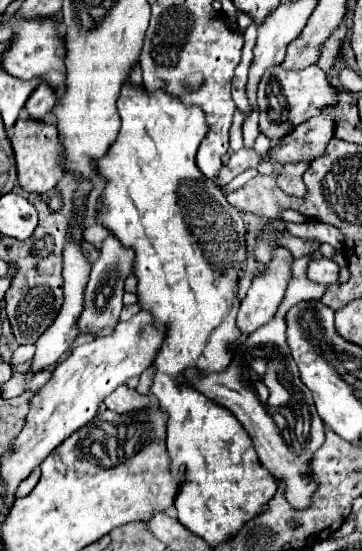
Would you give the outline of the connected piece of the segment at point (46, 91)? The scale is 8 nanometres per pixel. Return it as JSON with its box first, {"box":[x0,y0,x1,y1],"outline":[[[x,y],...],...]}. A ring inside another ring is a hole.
{"box":[24,84,58,124],"outline":[[[40,84],[28,98],[24,110],[28,112],[30,118],[43,120],[46,124],[55,124],[55,116],[52,113],[52,108],[56,106],[58,96],[54,94],[54,90],[48,84]]]}

